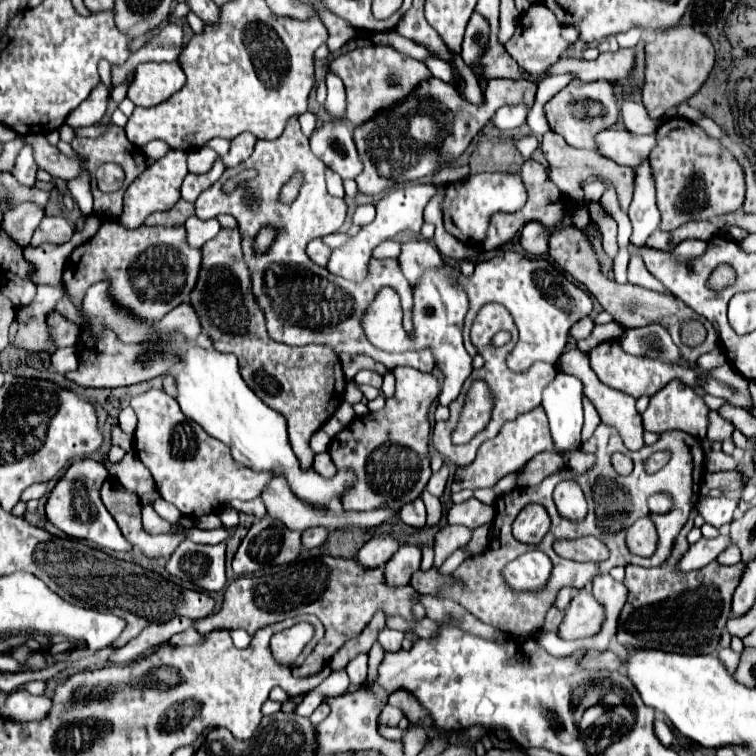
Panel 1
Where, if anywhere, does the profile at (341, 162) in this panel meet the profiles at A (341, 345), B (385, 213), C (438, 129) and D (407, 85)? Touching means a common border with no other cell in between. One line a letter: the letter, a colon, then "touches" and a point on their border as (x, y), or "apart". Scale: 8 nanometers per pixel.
A: touches (315, 154)
B: apart
C: touches (357, 152)
D: touches (349, 120)

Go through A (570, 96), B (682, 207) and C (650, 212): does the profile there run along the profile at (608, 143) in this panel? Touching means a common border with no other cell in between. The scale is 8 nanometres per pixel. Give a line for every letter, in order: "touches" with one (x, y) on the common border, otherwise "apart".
A: touches (597, 135)
B: touches (653, 147)
C: touches (642, 163)

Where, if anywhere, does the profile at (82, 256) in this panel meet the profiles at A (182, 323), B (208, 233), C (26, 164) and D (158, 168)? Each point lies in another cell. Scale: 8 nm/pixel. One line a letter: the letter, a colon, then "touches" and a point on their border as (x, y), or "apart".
A: touches (172, 310)
B: touches (188, 239)
C: apart
D: touches (129, 227)

